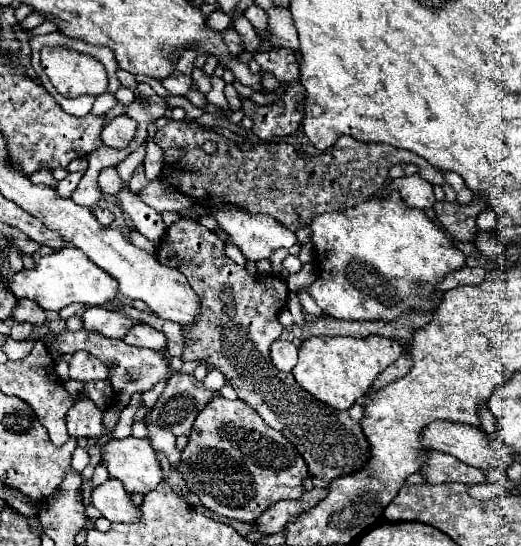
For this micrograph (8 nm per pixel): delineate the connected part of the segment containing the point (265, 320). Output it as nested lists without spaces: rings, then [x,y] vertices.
[[[180,217],[168,227],[156,257],[160,263],[182,271],[202,301],[200,319],[182,327],[186,337],[182,359],[202,359],[218,367],[218,371],[230,379],[238,399],[250,403],[268,427],[292,441],[314,477],[330,483],[342,475],[364,469],[370,461],[370,443],[362,429],[364,407],[354,403],[346,411],[332,409],[310,393],[304,393],[290,373],[280,373],[272,367],[270,345],[284,329],[278,315],[288,301],[286,281],[278,275],[250,275],[244,265],[224,255],[224,241],[218,239],[214,231],[208,231],[190,217]]]

